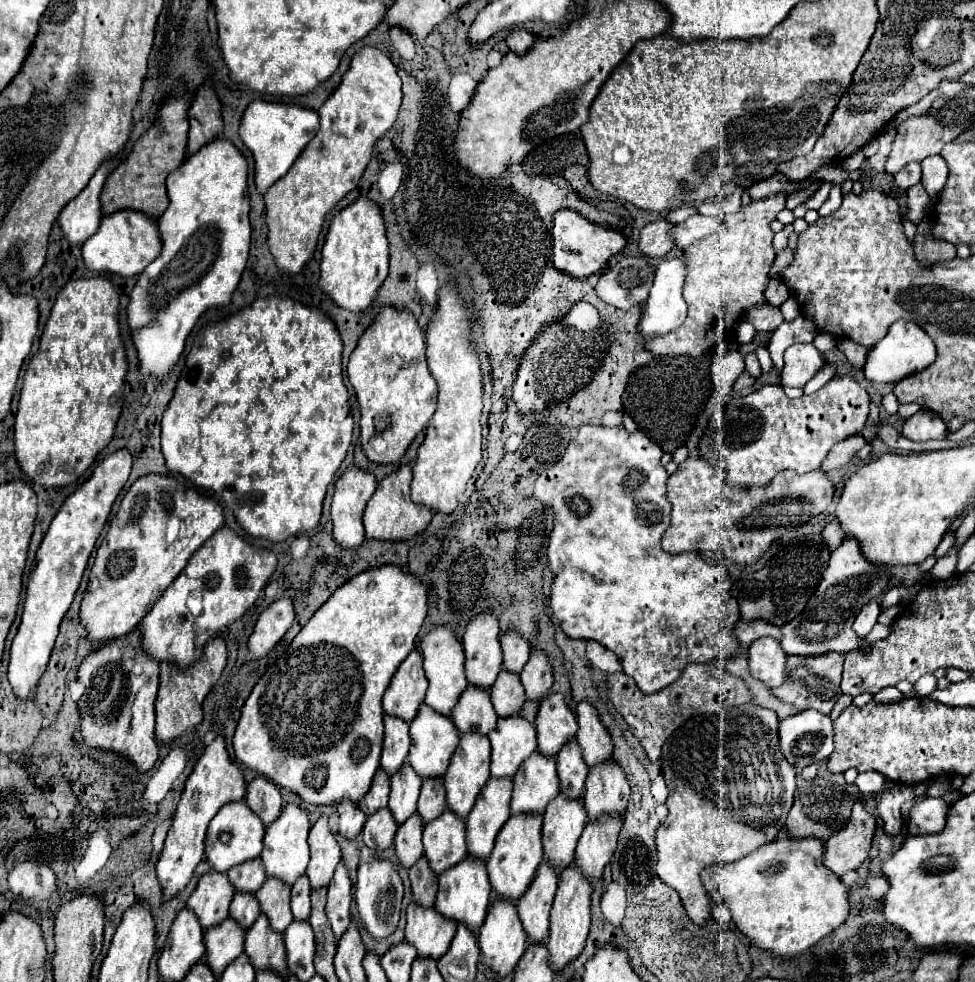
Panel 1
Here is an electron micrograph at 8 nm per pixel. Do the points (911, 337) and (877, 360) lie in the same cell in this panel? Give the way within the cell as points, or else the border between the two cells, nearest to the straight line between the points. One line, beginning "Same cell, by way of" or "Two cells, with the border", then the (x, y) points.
Same cell, by way of (894, 344)

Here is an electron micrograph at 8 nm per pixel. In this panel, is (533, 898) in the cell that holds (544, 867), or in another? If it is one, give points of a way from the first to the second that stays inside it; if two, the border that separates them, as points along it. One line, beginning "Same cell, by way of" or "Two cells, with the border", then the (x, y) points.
Same cell, by way of (534, 891)

